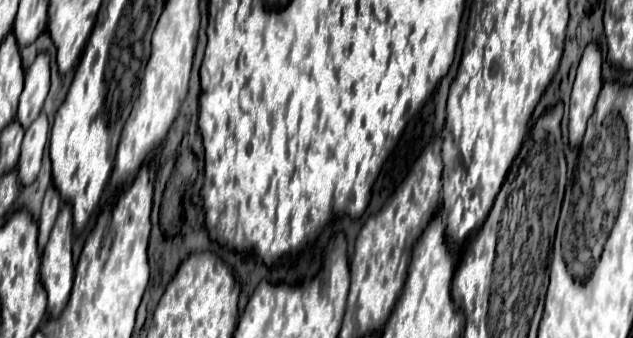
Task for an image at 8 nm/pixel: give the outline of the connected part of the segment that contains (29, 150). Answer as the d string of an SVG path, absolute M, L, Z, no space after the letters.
M42 112L38 122L34 122L24 134L22 154L20 154L20 160L18 160L20 186L28 186L38 178L46 140L48 140L48 120L46 120L46 114Z

